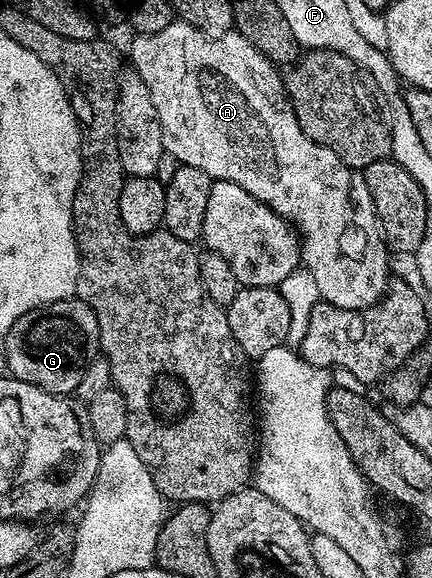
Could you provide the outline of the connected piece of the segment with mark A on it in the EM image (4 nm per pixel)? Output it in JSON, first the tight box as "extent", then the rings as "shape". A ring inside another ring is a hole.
{"extent":[130,21,392,311],"shape":[[[175,21],[160,29],[160,33],[135,34],[133,38],[130,59],[134,62],[133,70],[148,85],[148,93],[152,93],[152,105],[156,105],[160,117],[163,151],[176,157],[181,166],[204,169],[211,180],[232,181],[240,189],[248,189],[256,201],[268,205],[268,209],[291,224],[298,232],[301,262],[316,281],[325,302],[346,311],[363,311],[379,302],[388,290],[392,272],[386,264],[388,248],[376,237],[372,226],[371,208],[365,198],[354,199],[349,165],[340,161],[332,149],[314,143],[296,121],[279,68],[244,36],[206,35],[191,23]]]}

